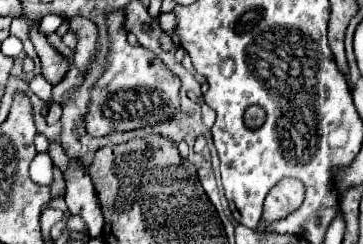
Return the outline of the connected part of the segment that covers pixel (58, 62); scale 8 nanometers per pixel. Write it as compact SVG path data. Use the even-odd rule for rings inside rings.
M32 20L30 22L30 40L36 48L36 54L40 56L40 62L42 62L42 76L52 84L56 86L58 82L64 80L64 76L68 74L70 70L70 60L66 56L62 56L56 48L52 48L48 44L48 36L46 34L40 34L40 20Z

